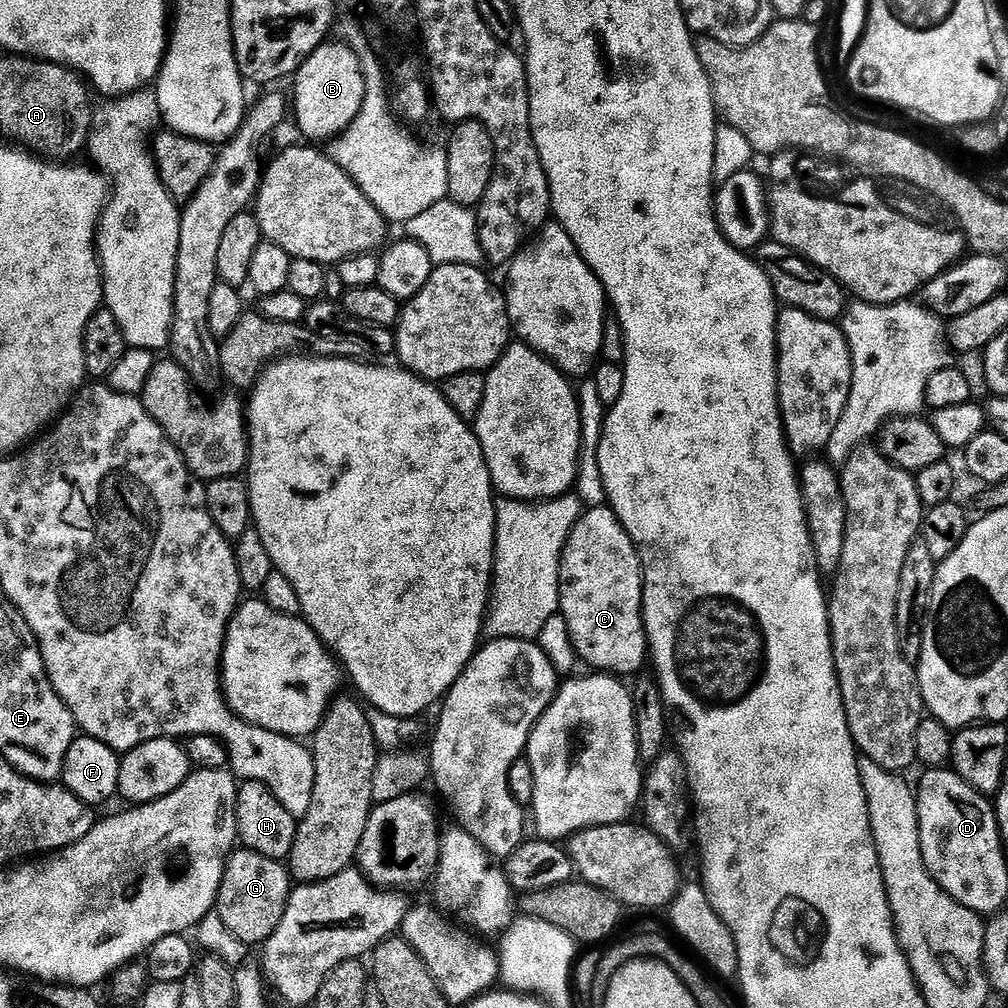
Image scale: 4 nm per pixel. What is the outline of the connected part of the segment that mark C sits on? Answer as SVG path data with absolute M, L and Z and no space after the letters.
M611 506L603 508L590 508L581 515L580 521L572 528L570 538L564 547L564 557L560 559L560 611L569 626L569 634L572 636L572 644L577 657L588 664L593 664L593 669L603 670L608 674L624 674L620 672L632 672L636 674L645 667L644 658L649 655L648 638L644 631L644 569L640 559L639 551L632 540L626 534L622 522L616 517L616 511Z

